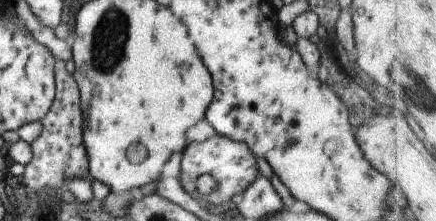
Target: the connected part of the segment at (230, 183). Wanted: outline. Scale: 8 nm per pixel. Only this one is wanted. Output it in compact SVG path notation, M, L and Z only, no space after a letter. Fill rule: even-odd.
M214 134L202 142L189 142L181 151L179 165L180 172L177 176L179 184L192 199L204 205L226 203L236 193L243 192L259 173L255 156L247 145L218 134ZM204 173L214 179L215 188L210 193L201 195L195 190L194 181Z

